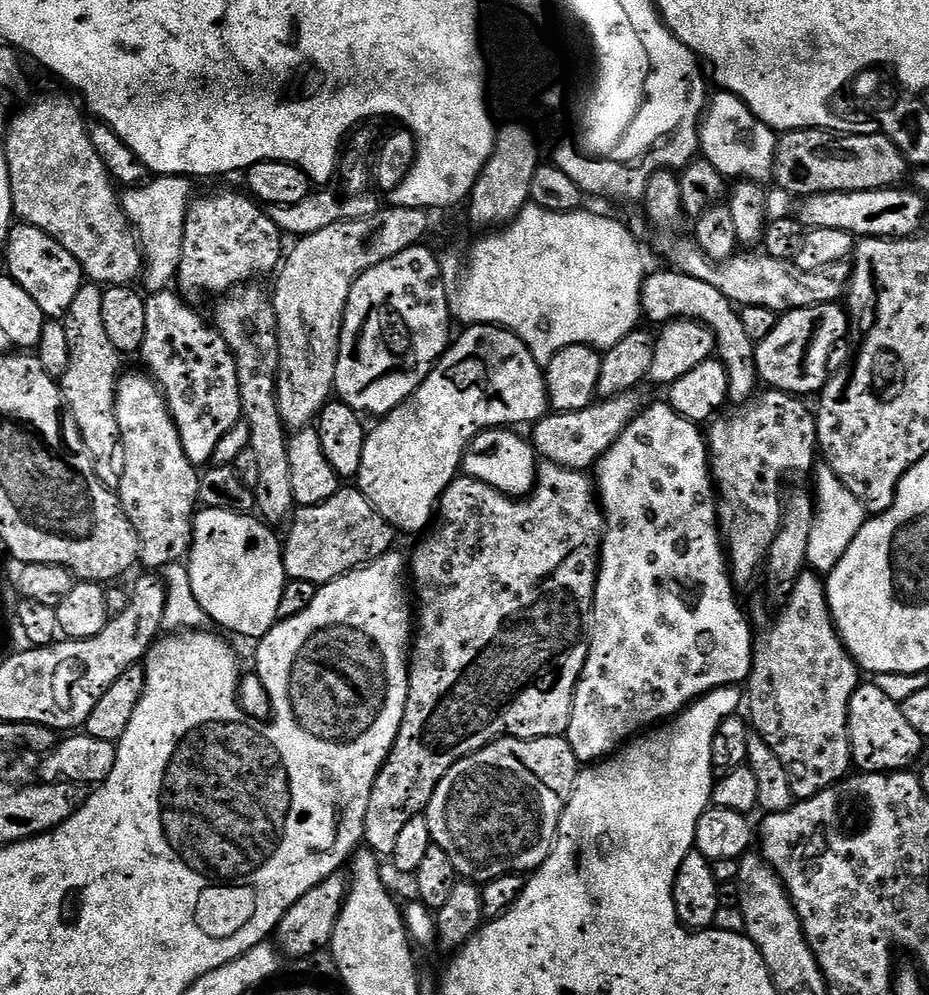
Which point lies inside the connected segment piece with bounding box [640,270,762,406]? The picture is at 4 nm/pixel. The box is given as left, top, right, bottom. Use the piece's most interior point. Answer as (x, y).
(666, 296)

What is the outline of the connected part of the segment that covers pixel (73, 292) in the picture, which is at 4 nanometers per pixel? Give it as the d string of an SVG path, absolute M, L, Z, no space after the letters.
M23 222L17 223L9 232L6 251L8 251L7 275L11 276L14 282L18 282L18 286L22 286L22 290L26 290L26 294L30 294L34 302L38 302L45 317L67 316L74 298L78 298L78 290L86 282L82 266L76 261L74 254L70 254L66 246L50 238L50 234Z

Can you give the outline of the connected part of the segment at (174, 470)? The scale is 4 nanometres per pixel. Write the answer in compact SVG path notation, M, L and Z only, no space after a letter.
M125 371L116 385L116 413L120 442L124 445L124 477L118 489L118 499L140 539L139 563L145 564L148 567L145 569L148 570L163 570L170 564L183 561L192 547L192 530L200 499L201 473L197 465L192 464L190 458L186 458L186 450L182 450L178 426L170 414L160 385L151 375L140 372Z

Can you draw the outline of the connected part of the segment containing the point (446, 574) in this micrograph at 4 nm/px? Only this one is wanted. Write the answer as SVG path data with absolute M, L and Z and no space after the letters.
M541 463L536 473L536 487L527 498L505 496L486 482L460 474L441 496L438 508L441 513L444 511L444 521L429 540L421 542L420 549L416 552L416 561L413 564L411 561L410 564L410 580L414 585L414 600L418 605L418 623L414 628L414 643L410 648L406 714L402 718L402 726L398 730L392 753L386 758L374 782L370 806L366 812L364 840L367 847L381 858L392 857L398 834L402 834L406 822L410 822L410 818L421 815L427 809L438 782L442 782L445 774L462 757L473 756L487 744L495 744L506 736L533 740L547 736L564 736L567 733L574 710L576 687L580 675L584 672L588 651L592 645L596 575L600 572L600 546L604 543L604 510L598 499L598 489L593 477L587 471L575 472L573 468Z

